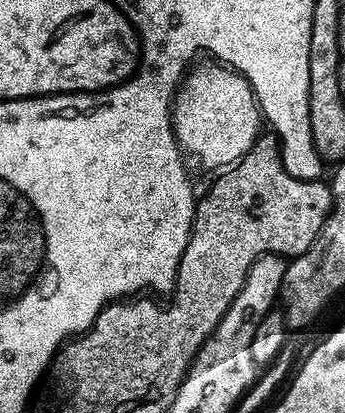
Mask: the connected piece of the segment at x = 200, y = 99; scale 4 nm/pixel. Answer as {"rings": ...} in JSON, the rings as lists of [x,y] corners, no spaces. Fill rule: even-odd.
{"rings":[[[218,61],[206,62],[192,66],[176,91],[171,124],[184,156],[192,155],[203,167],[227,169],[242,159],[261,134],[261,112],[244,75]]]}

